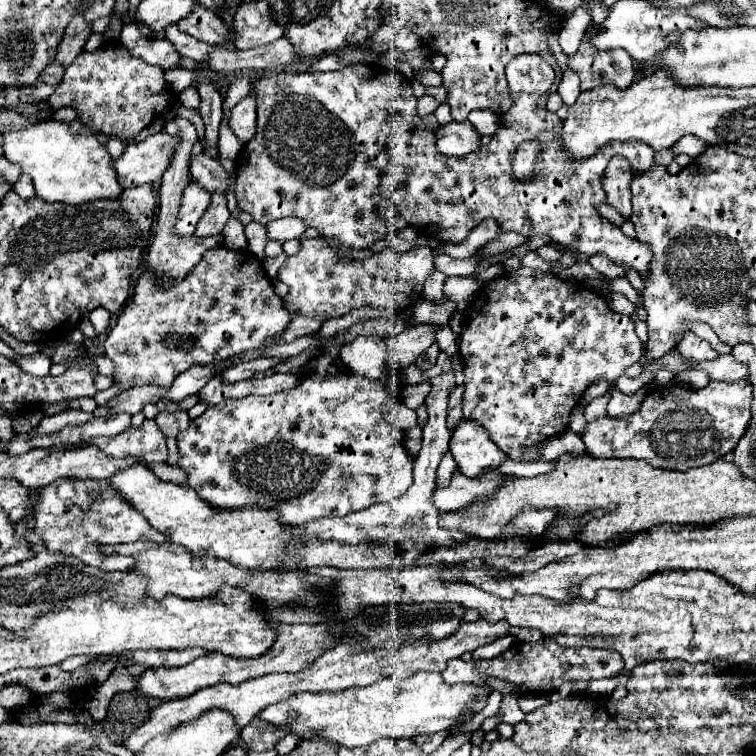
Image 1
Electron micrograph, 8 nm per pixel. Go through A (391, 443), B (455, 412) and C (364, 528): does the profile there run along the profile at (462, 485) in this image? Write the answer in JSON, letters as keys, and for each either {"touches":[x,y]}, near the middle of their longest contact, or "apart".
{"A":"apart","B":"apart","C":{"touches":[433,501]}}

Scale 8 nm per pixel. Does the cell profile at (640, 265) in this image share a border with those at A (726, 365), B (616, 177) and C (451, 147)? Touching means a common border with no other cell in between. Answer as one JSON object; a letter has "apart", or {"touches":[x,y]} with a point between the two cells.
{"A":"apart","B":{"touches":[605,168]},"C":{"touches":[450,155]}}

